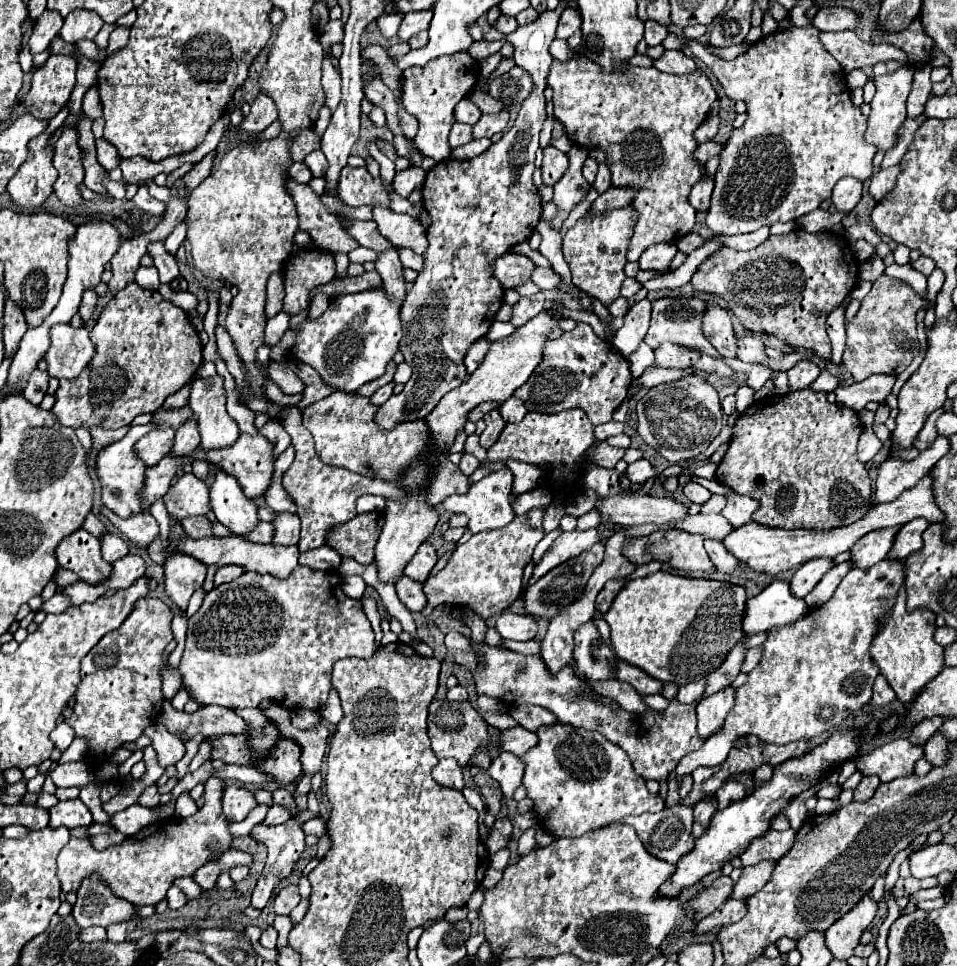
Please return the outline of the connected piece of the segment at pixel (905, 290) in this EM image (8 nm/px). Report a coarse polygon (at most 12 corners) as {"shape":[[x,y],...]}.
{"shape":[[882,274],[846,324],[842,364],[856,382],[900,374],[920,352],[928,308]]}

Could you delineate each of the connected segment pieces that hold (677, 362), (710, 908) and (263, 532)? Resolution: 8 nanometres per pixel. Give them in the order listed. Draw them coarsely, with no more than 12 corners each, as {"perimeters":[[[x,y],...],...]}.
{"perimeters":[[[662,344],[654,350],[658,368],[688,368],[696,350]],[[720,876],[690,904],[696,918],[720,908],[732,894],[730,876]],[[260,522],[242,538],[258,544],[272,540],[272,524]]]}

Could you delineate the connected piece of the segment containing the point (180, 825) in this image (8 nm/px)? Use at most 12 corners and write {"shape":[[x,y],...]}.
{"shape":[[212,776],[194,816],[154,822],[98,852],[70,838],[62,890],[88,874],[136,906],[232,848]]}

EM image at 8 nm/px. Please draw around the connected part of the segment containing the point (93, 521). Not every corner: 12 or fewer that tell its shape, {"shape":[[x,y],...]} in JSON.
{"shape":[[92,514],[86,516],[82,528],[94,536],[106,530],[104,524]]}

